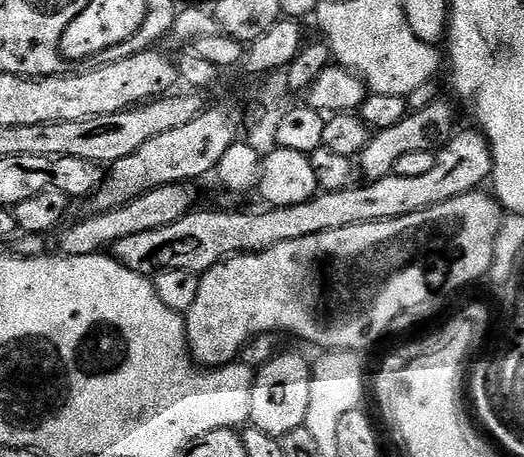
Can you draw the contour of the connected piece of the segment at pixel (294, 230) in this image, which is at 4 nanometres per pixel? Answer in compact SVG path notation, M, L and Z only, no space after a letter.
M456 130L451 140L437 152L433 169L421 177L386 175L380 179L360 182L340 191L319 191L301 205L263 209L267 211L199 211L165 225L165 229L153 229L149 233L133 233L133 237L121 237L113 248L114 258L138 275L154 276L156 271L185 269L202 273L215 267L233 255L246 255L264 251L281 241L297 241L297 237L313 237L313 233L329 233L329 229L345 229L349 225L361 225L373 221L385 221L393 217L405 217L441 201L449 201L458 195L477 191L491 177L491 146L483 132Z

